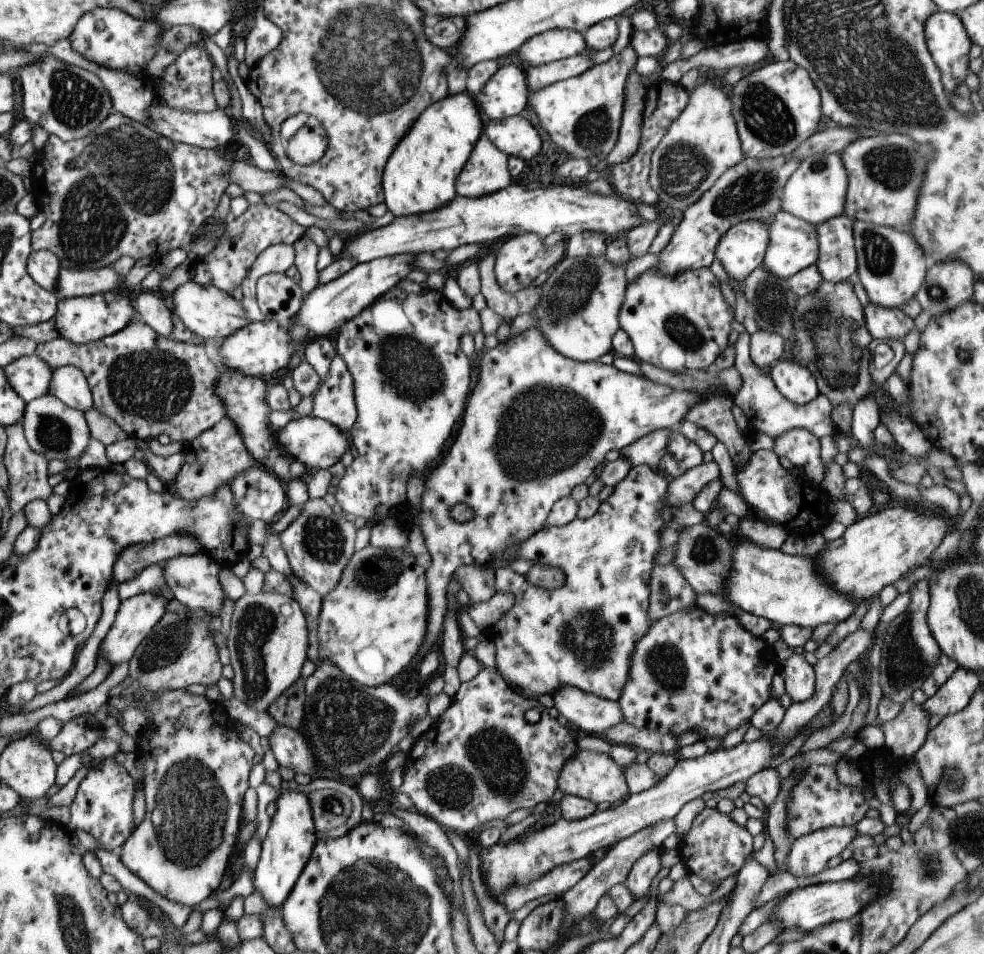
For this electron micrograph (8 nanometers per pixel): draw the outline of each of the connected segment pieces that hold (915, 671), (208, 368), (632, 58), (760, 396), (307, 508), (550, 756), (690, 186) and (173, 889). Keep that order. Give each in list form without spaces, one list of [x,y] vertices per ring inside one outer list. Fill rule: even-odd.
[[[929,577],[916,581],[908,590],[910,604],[907,609],[892,620],[885,634],[881,648],[880,688],[885,698],[891,700],[908,700],[912,692],[932,676],[941,650],[932,636],[927,623],[927,612],[930,606]]]
[[[131,322],[123,330],[112,334],[111,336],[106,336],[100,341],[92,342],[89,344],[76,345],[72,342],[67,342],[61,337],[57,337],[55,340],[37,344],[35,349],[35,354],[43,359],[50,367],[54,370],[69,366],[74,366],[78,368],[87,379],[88,385],[90,386],[90,391],[93,397],[93,408],[96,408],[100,414],[110,418],[113,422],[116,422],[117,426],[120,426],[124,433],[138,442],[149,442],[153,439],[158,439],[160,434],[167,434],[172,442],[181,442],[183,444],[191,443],[194,441],[201,433],[208,431],[213,428],[222,418],[227,416],[227,411],[225,410],[225,405],[223,401],[216,395],[215,389],[217,383],[221,380],[221,374],[216,368],[216,364],[210,361],[210,358],[206,355],[205,348],[203,345],[195,345],[193,341],[182,343],[174,340],[174,338],[163,338],[156,334],[150,326],[140,322]]]
[[[628,45],[608,62],[596,64],[581,76],[557,81],[536,93],[530,92],[527,108],[534,112],[552,142],[571,154],[572,158],[589,159],[596,156],[603,161],[617,144],[625,110],[627,83],[638,58]]]
[[[741,333],[738,342],[735,344],[735,368],[742,376],[742,387],[740,391],[732,398],[733,403],[738,405],[746,419],[748,419],[749,428],[752,432],[762,432],[770,438],[776,439],[783,436],[786,432],[795,429],[803,429],[812,434],[815,438],[833,435],[836,427],[831,418],[834,408],[828,401],[828,398],[819,395],[809,404],[799,406],[786,400],[776,389],[772,378],[768,373],[762,373],[761,368],[756,367],[750,359],[749,352],[750,334]]]
[[[323,498],[304,503],[301,514],[280,536],[293,574],[322,597],[338,585],[344,568],[356,552],[354,520],[328,506]]]
[[[483,667],[480,673],[469,682],[461,682],[460,689],[456,692],[454,699],[451,700],[450,707],[442,714],[442,716],[434,721],[434,724],[428,732],[415,739],[415,744],[404,756],[404,782],[396,791],[408,795],[412,799],[413,810],[422,815],[436,821],[444,830],[454,832],[456,834],[478,834],[481,828],[491,825],[494,820],[505,820],[512,812],[522,808],[533,808],[540,802],[552,803],[552,796],[558,789],[558,778],[560,772],[564,769],[566,762],[575,756],[578,752],[577,740],[582,735],[577,731],[577,735],[573,735],[568,728],[562,726],[557,718],[552,718],[549,709],[543,706],[538,700],[527,700],[514,692],[504,681],[504,678],[497,672],[496,668]],[[532,708],[538,708],[541,712],[541,719],[536,724],[530,724],[524,718],[526,711]]]
[[[709,80],[696,86],[689,94],[689,104],[678,116],[678,119],[668,128],[658,147],[651,157],[649,182],[652,189],[658,193],[658,201],[663,207],[679,210],[684,213],[691,205],[700,201],[707,191],[730,169],[744,158],[735,119],[732,115],[729,89],[718,89]]]
[[[185,688],[167,690],[159,696],[137,689],[133,696],[133,706],[151,713],[148,728],[137,743],[145,773],[145,816],[117,854],[124,866],[156,893],[193,908],[219,888],[236,852],[243,799],[249,789],[255,752],[236,733],[236,722],[230,719],[221,702],[210,701],[205,695],[192,695]]]

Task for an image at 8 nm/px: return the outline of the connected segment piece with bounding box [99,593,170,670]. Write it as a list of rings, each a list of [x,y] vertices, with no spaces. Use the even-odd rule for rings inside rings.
[[[141,593],[133,598],[123,600],[116,614],[110,631],[106,634],[99,647],[99,658],[110,665],[110,669],[129,662],[136,648],[144,641],[150,630],[164,617],[165,606],[170,600],[165,600],[155,593]]]

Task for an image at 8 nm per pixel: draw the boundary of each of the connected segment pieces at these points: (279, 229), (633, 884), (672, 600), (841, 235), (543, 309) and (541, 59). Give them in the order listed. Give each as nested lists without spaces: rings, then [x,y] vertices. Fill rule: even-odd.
[[[264,202],[258,205],[250,204],[242,216],[230,218],[224,234],[220,236],[212,252],[194,263],[193,282],[198,285],[211,285],[232,294],[235,289],[245,285],[246,274],[266,248],[281,243],[293,246],[306,232],[304,227],[283,214],[280,207],[266,205]]]
[[[659,848],[644,854],[635,864],[633,870],[628,874],[623,883],[634,901],[644,898],[651,888],[652,882],[656,880],[661,868],[661,857]]]
[[[673,563],[655,566],[650,589],[649,616],[654,621],[697,605],[697,593]]]
[[[842,214],[814,225],[819,245],[815,266],[824,281],[840,283],[856,278],[858,264],[853,222]]]
[[[567,255],[549,272],[548,280],[540,287],[541,296],[533,315],[538,319],[536,328],[565,358],[575,362],[596,361],[611,352],[614,334],[621,328],[619,313],[625,300],[627,281],[625,266],[616,267],[602,257],[571,258]]]
[[[551,29],[530,38],[518,50],[520,65],[540,67],[588,51],[582,33],[567,29]]]

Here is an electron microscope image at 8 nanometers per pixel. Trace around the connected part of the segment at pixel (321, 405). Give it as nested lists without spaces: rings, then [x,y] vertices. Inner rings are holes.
[[[339,355],[331,361],[326,381],[314,396],[311,417],[322,418],[346,434],[356,423],[353,379]]]

